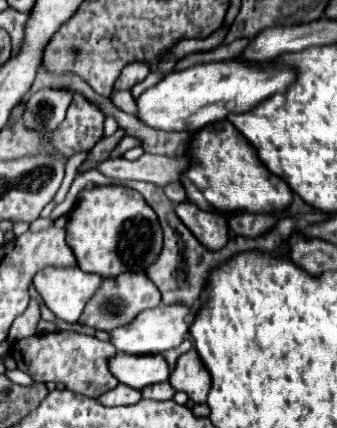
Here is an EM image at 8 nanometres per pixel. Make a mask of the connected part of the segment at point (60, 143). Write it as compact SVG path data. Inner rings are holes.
M74 95L64 123L50 139L52 147L56 147L56 151L64 151L68 157L78 151L88 151L102 139L102 125L102 111L82 95Z

